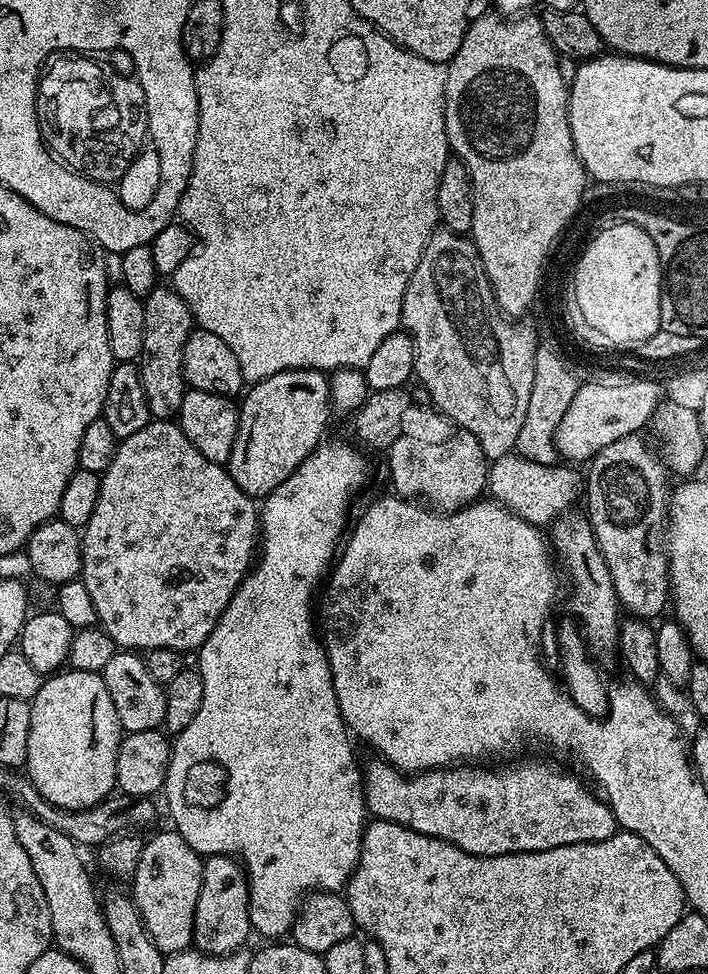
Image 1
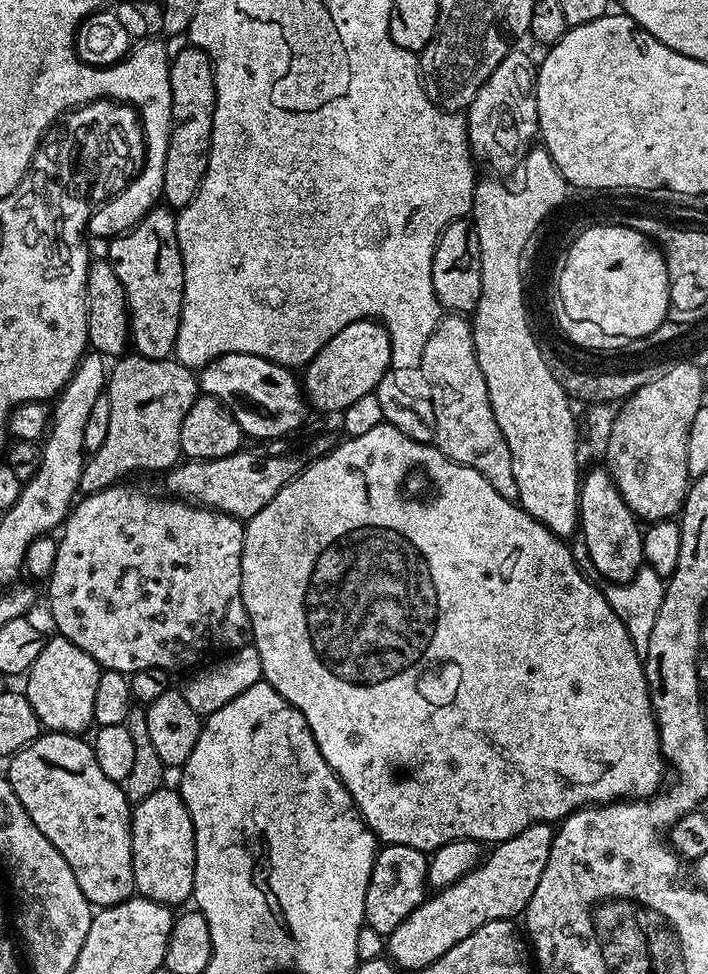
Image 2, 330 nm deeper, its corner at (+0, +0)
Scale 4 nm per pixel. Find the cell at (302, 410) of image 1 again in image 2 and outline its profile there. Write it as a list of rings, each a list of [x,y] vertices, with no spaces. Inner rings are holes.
[[[355,320],[350,322],[350,326],[342,326],[314,358],[303,365],[302,368],[302,391],[306,397],[307,403],[312,404],[320,412],[343,413],[346,406],[351,406],[357,398],[362,398],[366,394],[376,391],[378,382],[392,368],[392,339],[388,337],[388,331],[384,325],[374,320]]]

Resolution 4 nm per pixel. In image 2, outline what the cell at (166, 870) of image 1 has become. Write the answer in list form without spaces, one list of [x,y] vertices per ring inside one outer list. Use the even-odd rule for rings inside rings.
[[[165,786],[154,790],[150,798],[142,798],[131,809],[132,865],[136,892],[146,900],[177,906],[189,903],[194,890],[196,843],[194,826],[179,791]]]

